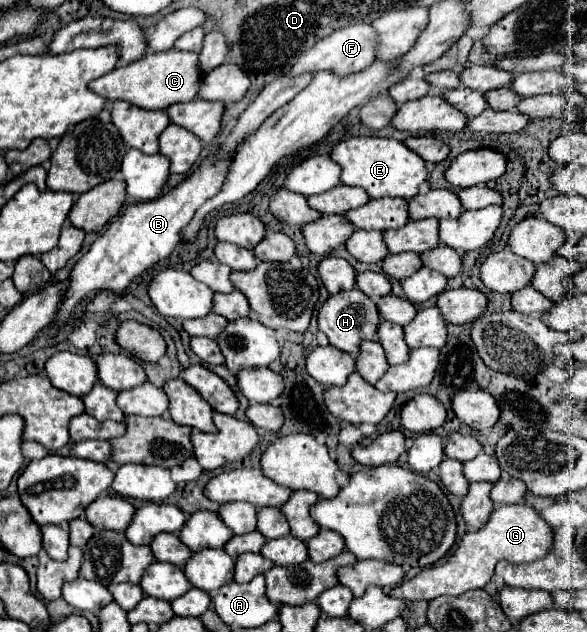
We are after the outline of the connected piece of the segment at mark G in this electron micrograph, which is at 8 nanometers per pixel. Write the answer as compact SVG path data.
M512 504L494 508L488 524L482 530L466 532L456 552L442 564L422 570L412 580L390 590L390 596L402 600L434 600L438 596L450 594L460 596L468 590L484 588L494 576L494 566L500 560L506 562L534 562L544 558L554 544L554 530L542 520L542 516L528 504Z

